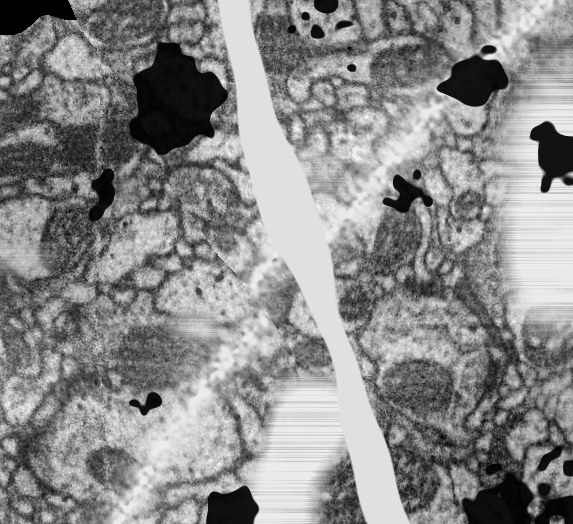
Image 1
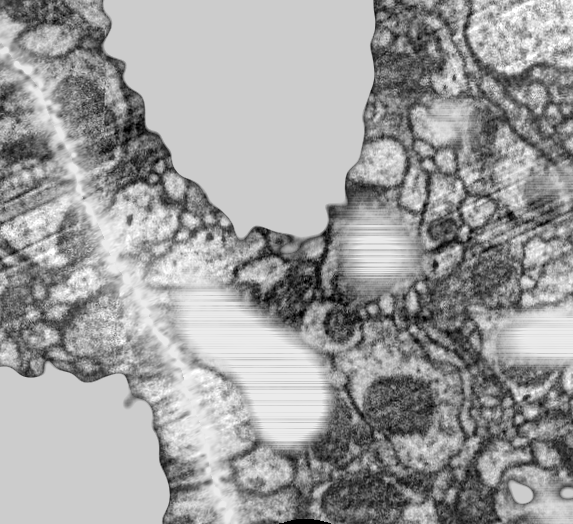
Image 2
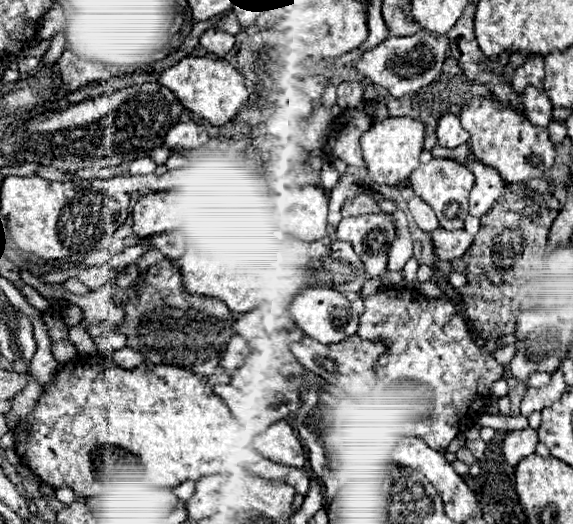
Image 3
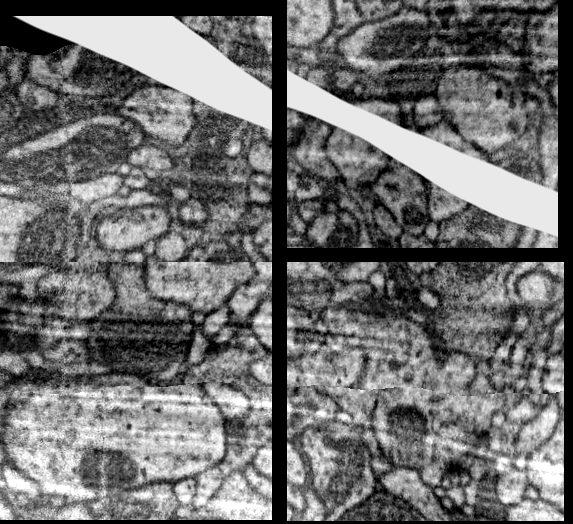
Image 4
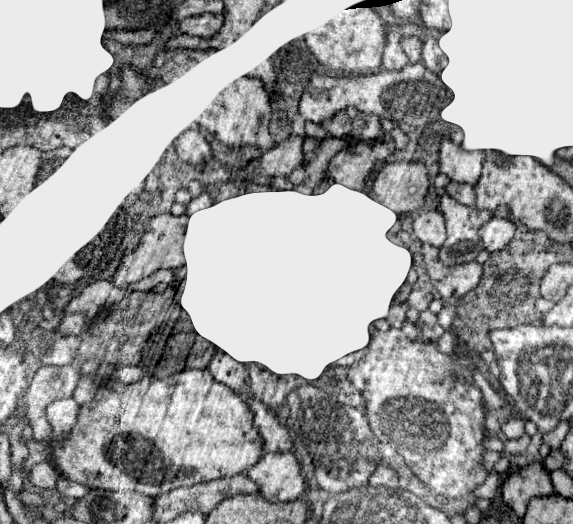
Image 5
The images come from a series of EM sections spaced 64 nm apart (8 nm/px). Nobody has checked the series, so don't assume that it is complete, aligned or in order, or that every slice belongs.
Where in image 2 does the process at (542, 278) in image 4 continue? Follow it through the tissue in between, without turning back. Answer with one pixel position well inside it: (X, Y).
(539, 253)

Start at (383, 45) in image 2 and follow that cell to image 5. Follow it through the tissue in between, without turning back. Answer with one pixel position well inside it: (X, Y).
(394, 59)

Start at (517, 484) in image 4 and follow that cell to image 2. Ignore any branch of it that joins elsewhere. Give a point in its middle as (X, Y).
(498, 456)

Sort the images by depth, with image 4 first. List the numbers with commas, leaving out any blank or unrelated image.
4, 3, 1, 5, 2

